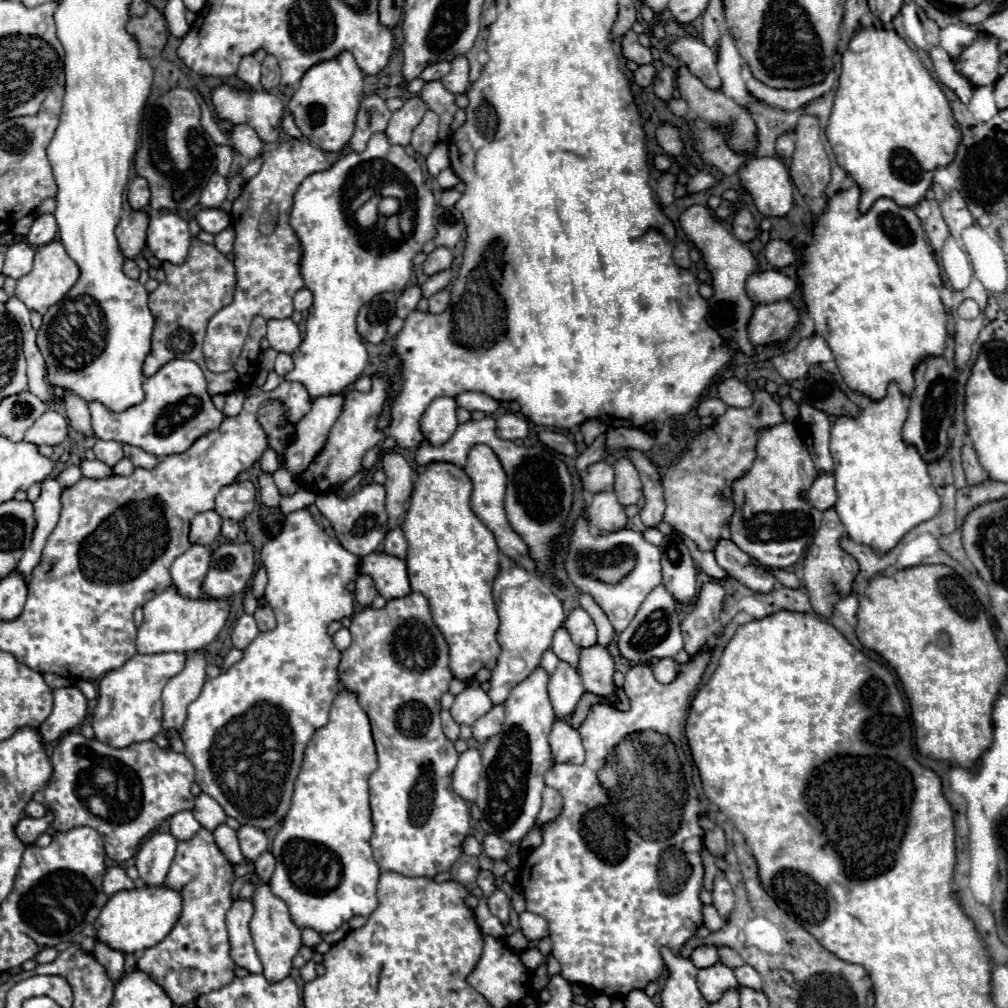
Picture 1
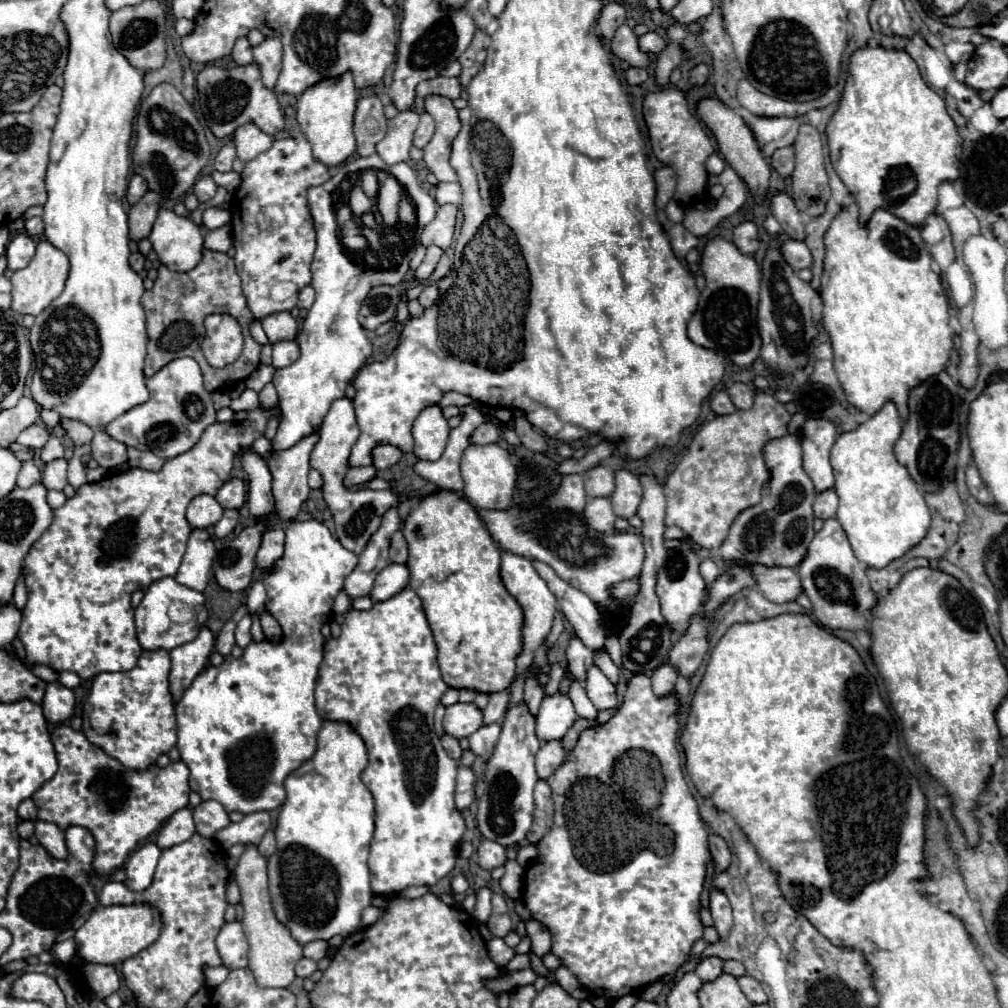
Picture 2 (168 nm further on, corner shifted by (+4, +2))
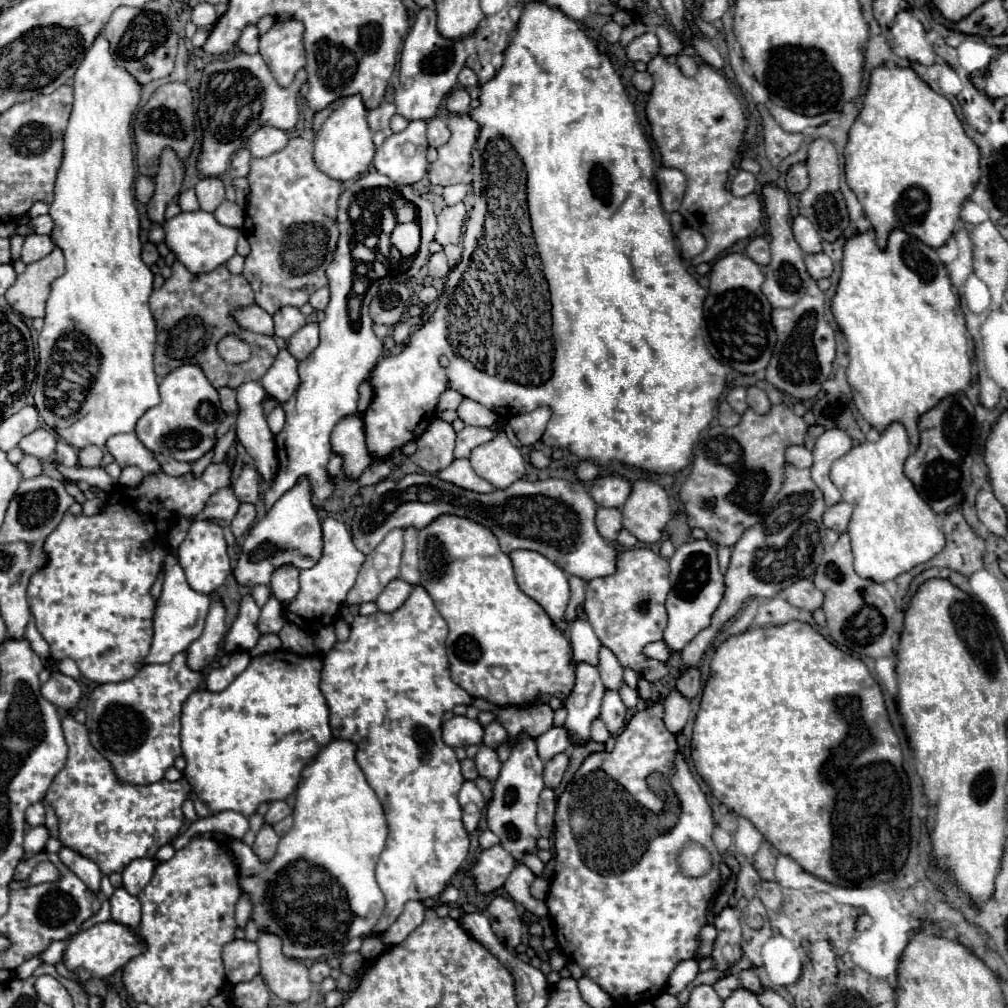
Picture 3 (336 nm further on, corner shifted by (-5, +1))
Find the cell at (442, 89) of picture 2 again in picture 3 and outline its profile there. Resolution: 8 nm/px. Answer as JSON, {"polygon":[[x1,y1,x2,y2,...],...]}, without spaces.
{"polygon":[[457,88,447,96,447,110,455,114,469,112,469,92,465,88]]}

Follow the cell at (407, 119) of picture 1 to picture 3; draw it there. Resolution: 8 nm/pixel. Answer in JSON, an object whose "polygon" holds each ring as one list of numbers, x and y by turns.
{"polygon":[[411,120,403,132,391,134,375,152,373,164,377,172,389,176,393,182,415,184,427,172,427,124]]}

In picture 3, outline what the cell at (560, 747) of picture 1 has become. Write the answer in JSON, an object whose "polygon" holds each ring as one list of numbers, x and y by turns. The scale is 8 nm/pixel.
{"polygon":[[561,752,557,756,553,756,547,764,545,764,545,770,543,770,543,780,545,780,545,786,549,788,557,788,563,774,565,774,565,768,569,764,569,754,567,752]]}

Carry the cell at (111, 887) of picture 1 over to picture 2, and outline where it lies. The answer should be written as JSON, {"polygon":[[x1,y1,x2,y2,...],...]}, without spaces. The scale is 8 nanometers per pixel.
{"polygon":[[106,883,98,895,100,905,132,905,136,901,134,893,124,883]]}

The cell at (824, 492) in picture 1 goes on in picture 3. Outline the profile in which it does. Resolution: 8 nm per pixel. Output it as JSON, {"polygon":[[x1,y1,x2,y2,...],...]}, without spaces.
{"polygon":[[839,502,831,508,825,510,823,514,823,524,835,532,845,532,847,530,847,522,851,518,851,512,853,512,853,506,849,506,847,502]]}

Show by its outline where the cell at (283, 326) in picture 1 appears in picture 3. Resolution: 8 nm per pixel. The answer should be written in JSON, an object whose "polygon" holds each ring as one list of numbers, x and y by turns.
{"polygon":[[285,306,273,314,275,322,275,334,289,340,301,326,305,326,305,316,295,306]]}

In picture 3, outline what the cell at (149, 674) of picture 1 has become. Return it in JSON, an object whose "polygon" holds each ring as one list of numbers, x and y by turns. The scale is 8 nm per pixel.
{"polygon":[[185,652,167,664,145,664,131,680,101,684,91,692,93,708,87,718,89,738,127,784,153,784,181,756,181,706,201,686,203,674,187,668]]}

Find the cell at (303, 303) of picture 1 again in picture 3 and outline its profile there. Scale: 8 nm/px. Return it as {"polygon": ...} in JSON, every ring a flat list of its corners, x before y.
{"polygon":[[319,288,319,290,313,292,311,298,309,298,309,304,311,304,315,310,325,310,327,302,329,302,329,288]]}

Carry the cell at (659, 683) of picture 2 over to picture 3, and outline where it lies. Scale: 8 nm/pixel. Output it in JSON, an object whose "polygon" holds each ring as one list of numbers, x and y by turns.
{"polygon":[[673,688,669,696,665,698,665,720,663,722,667,730,673,734,681,732,689,714,691,714,691,702,687,698,681,698,681,694,677,694,677,688]]}

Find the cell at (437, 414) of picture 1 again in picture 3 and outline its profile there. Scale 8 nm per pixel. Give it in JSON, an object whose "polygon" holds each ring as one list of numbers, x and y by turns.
{"polygon":[[435,418,421,434,421,438,417,438,417,452,411,456,411,460,423,470,435,474,455,460,453,446,455,446,453,426,441,418]]}

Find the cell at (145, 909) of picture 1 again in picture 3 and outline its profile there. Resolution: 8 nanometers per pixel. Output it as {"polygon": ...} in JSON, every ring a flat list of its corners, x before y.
{"polygon":[[109,920,109,922,95,924,93,928,83,930,77,936,73,936,73,940,69,940,69,946,65,950,63,964,69,970,73,970,81,978,81,982,91,980,91,978,107,980,115,970,123,968,131,958,143,952,145,952,145,940,139,936,137,930]]}

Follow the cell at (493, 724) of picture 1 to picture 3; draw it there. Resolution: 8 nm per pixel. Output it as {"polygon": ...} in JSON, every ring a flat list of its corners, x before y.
{"polygon":[[481,744,479,752,477,752,477,756,475,756,475,764,477,764,477,770,479,770,481,776,485,776,485,778,489,778,491,782,495,782,495,778,497,778,497,774,499,774,501,762,499,762,497,750,495,750,493,746]]}

